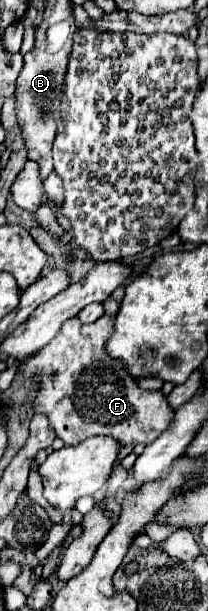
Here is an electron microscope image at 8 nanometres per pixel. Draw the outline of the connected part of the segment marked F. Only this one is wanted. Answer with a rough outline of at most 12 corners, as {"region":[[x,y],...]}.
{"region":[[112,314],[66,320],[20,366],[66,446],[152,444],[172,422],[104,344]]}

